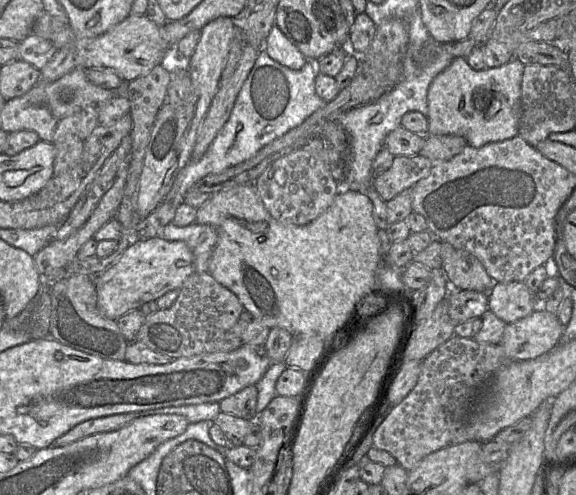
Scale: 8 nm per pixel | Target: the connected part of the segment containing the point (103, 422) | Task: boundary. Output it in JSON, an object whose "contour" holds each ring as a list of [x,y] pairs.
{"contour":[[[132,412],[86,420],[58,437],[51,446],[62,447],[96,433],[116,431],[132,422],[138,416],[138,413]]]}

